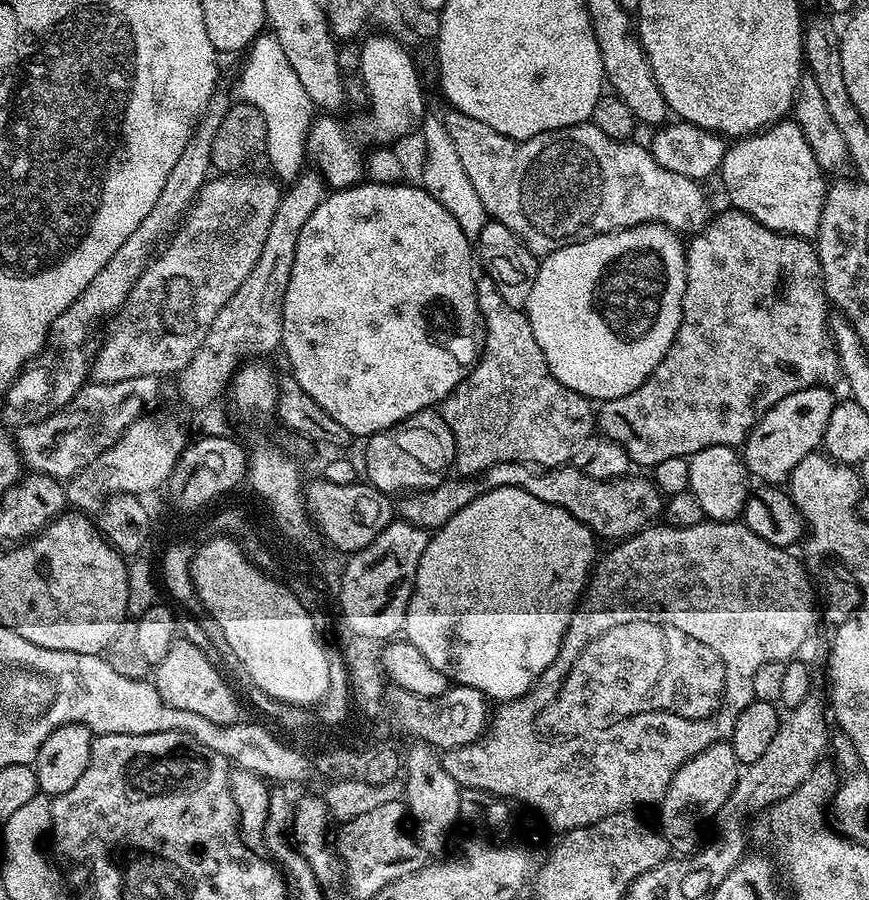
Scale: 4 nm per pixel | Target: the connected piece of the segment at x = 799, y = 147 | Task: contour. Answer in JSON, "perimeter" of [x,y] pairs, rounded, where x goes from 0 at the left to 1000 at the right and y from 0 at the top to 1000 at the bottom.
{"perimeter":[[[903,131],[863,151],[848,154],[837,161],[833,179],[829,181],[827,199],[833,199],[833,209],[838,212],[838,222],[843,232],[856,236],[877,251],[892,258],[903,258],[906,262],[938,263],[944,254],[948,214],[951,212],[951,193],[937,180],[937,170],[928,162],[923,144],[918,144],[916,134]]]}

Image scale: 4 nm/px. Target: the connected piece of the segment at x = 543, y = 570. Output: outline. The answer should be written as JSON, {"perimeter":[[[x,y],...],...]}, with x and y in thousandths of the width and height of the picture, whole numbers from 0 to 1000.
{"perimeter":[[[600,542],[564,544],[559,549],[545,553],[536,562],[532,562],[532,567],[527,567],[527,571],[522,571],[522,576],[518,576],[507,587],[501,588],[494,594],[490,611],[481,624],[479,650],[474,653],[474,663],[470,670],[470,681],[463,699],[464,706],[470,713],[481,720],[490,734],[501,744],[516,752],[521,761],[541,762],[566,780],[594,778],[610,768],[618,753],[634,740],[638,731],[643,727],[644,718],[649,714],[654,701],[656,681],[659,679],[665,663],[671,659],[681,639],[681,632],[687,626],[686,603],[688,603],[686,592],[680,591],[670,580],[665,580],[665,576],[661,576],[661,571],[656,571],[650,564],[643,564],[633,558],[624,558],[624,553],[614,553],[614,549]]]}

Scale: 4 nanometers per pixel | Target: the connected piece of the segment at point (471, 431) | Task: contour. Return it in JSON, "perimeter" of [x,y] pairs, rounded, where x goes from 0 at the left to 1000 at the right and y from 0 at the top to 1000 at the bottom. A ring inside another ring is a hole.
{"perimeter":[[[557,304],[549,310],[548,334],[555,357],[555,386],[549,402],[504,453],[513,473],[518,473],[518,482],[522,482],[524,523],[529,523],[526,526],[530,530],[542,531],[578,513],[610,516],[626,522],[652,517],[662,508],[663,497],[682,483],[688,467],[682,446],[648,431],[642,420],[633,416],[633,407],[628,407],[628,398],[619,384],[619,376],[614,376],[606,350],[578,331],[573,318],[568,318],[568,309]]]}

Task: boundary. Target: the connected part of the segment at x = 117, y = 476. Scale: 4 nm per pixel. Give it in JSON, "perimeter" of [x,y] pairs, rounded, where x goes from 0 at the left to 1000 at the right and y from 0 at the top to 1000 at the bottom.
{"perimeter":[[[157,467],[139,482],[137,489],[124,497],[104,518],[99,518],[74,538],[75,557],[93,571],[113,571],[120,559],[131,549],[154,549],[165,552],[166,547],[188,543],[193,537],[203,510],[212,503],[214,489],[203,484],[203,471],[198,467]]]}

